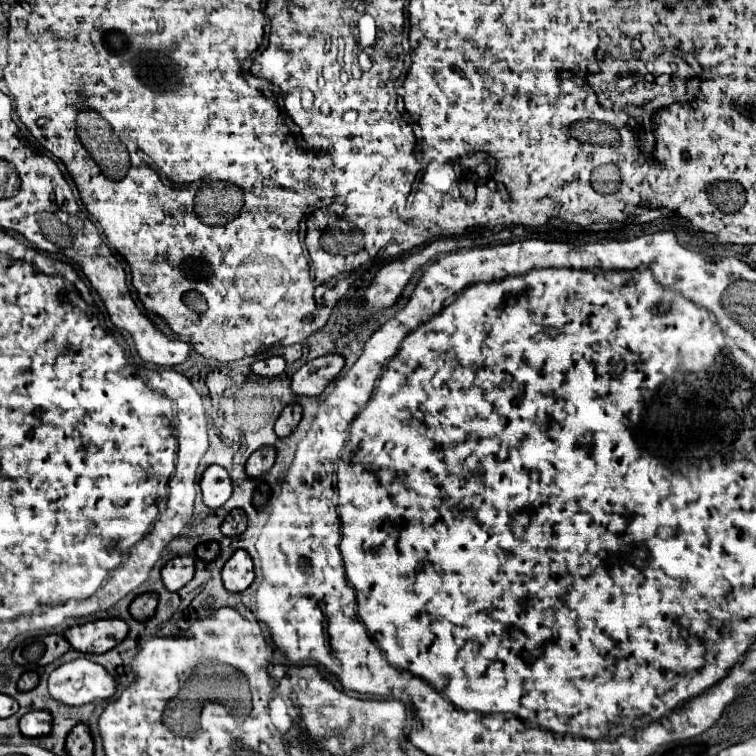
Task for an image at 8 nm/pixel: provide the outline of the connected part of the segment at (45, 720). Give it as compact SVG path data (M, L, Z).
M30 711L20 721L20 729L26 737L40 737L52 731L52 715L48 711Z

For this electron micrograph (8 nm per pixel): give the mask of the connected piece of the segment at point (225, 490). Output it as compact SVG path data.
M210 465L200 481L202 493L204 493L204 503L212 509L222 507L228 497L232 495L232 479L228 471L220 465Z

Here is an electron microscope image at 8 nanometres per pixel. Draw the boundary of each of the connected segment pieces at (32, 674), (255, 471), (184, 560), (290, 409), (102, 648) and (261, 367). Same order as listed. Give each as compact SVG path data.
M26 671L18 681L18 689L20 691L30 691L30 689L34 689L38 685L38 681L40 681L40 677L38 677L36 671Z
M266 445L250 455L250 459L246 463L246 473L250 473L252 477L260 477L262 473L270 471L270 467L274 465L274 459L276 459L276 449Z
M190 555L174 557L162 569L164 587L170 591L182 589L192 577L194 577L194 557L190 557Z
M298 403L286 405L284 411L280 413L278 421L276 421L276 429L274 431L278 433L278 437L288 437L292 433L292 429L300 423L300 419L302 419L302 407Z
M100 619L66 629L70 645L82 653L106 653L128 635L128 625L122 619Z
M270 357L264 361L256 361L252 365L252 371L258 375L264 375L264 377L274 377L274 375L280 375L284 371L284 367L286 367L284 357Z

